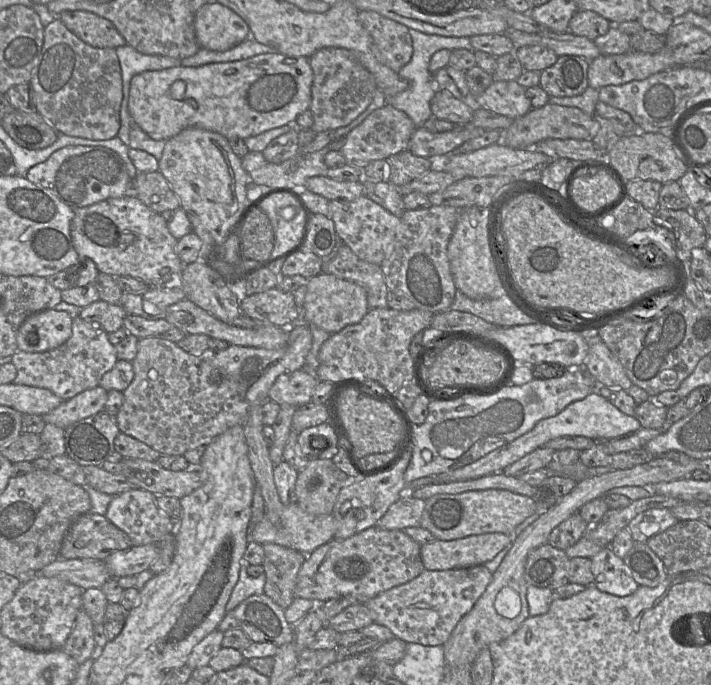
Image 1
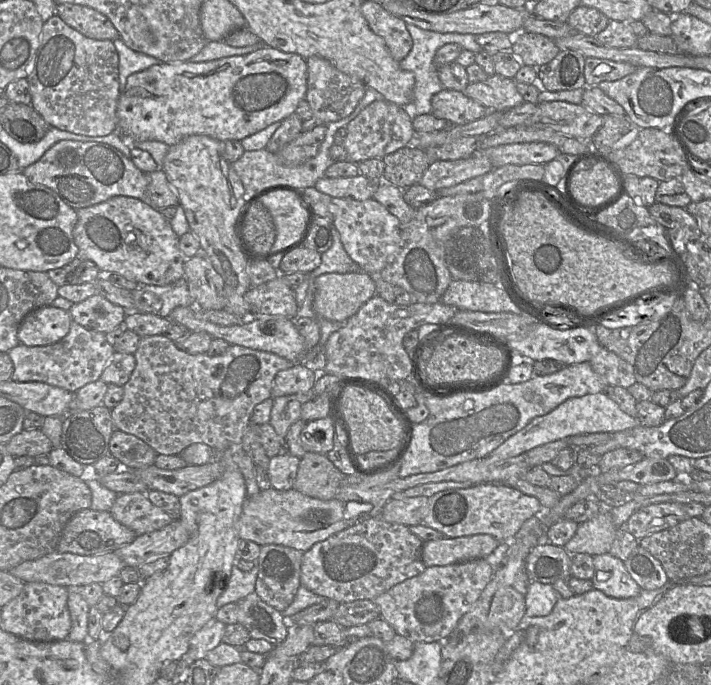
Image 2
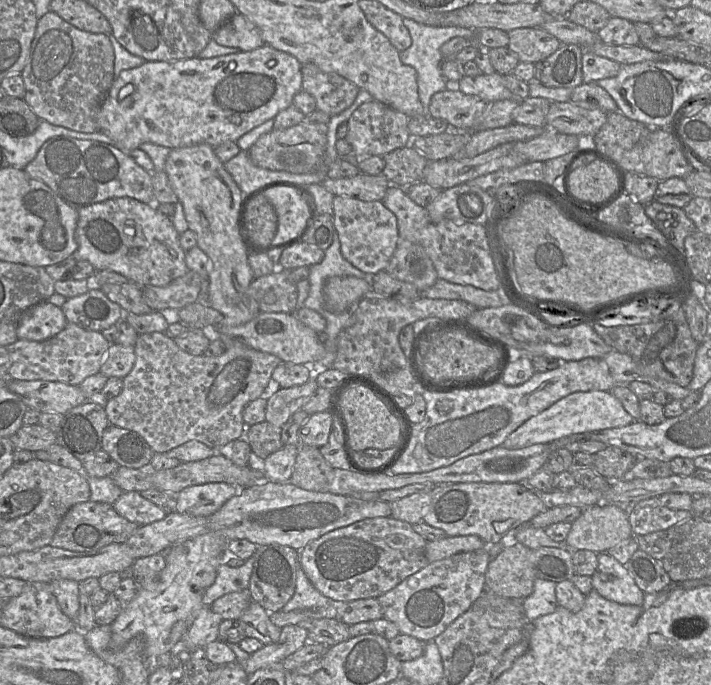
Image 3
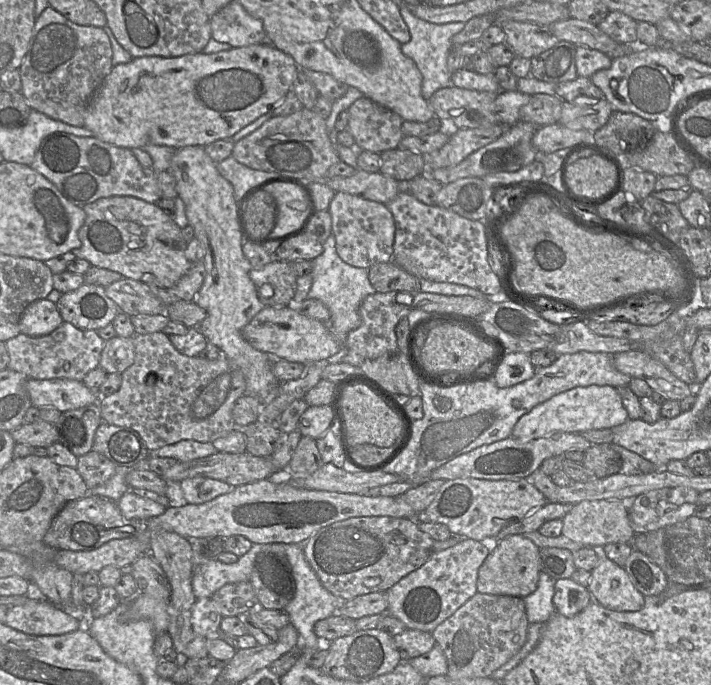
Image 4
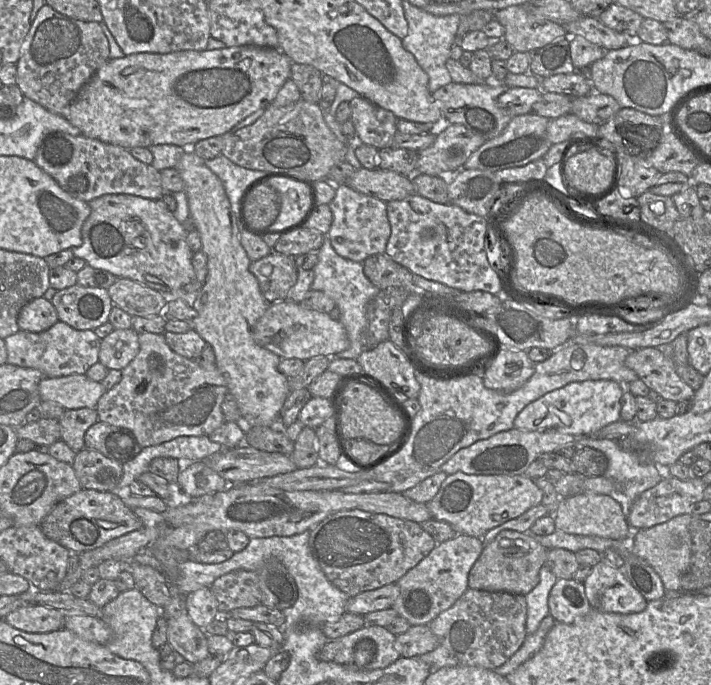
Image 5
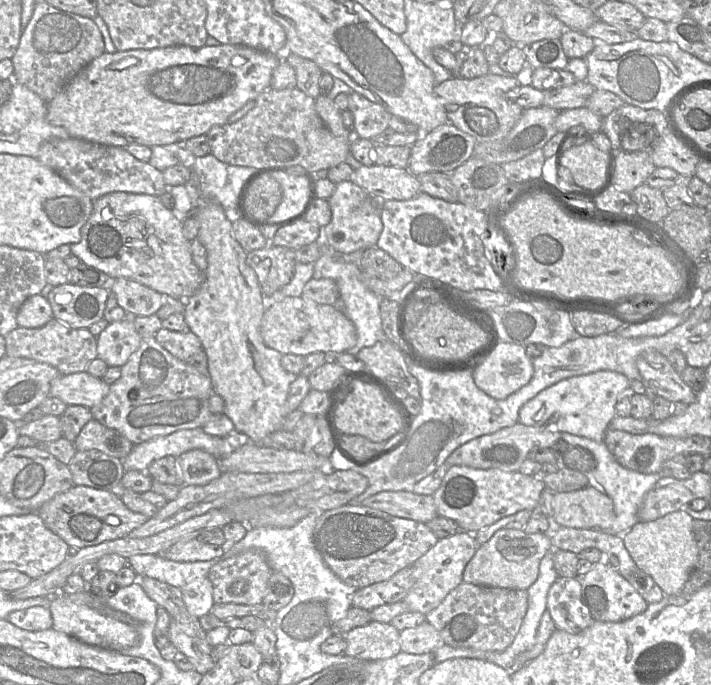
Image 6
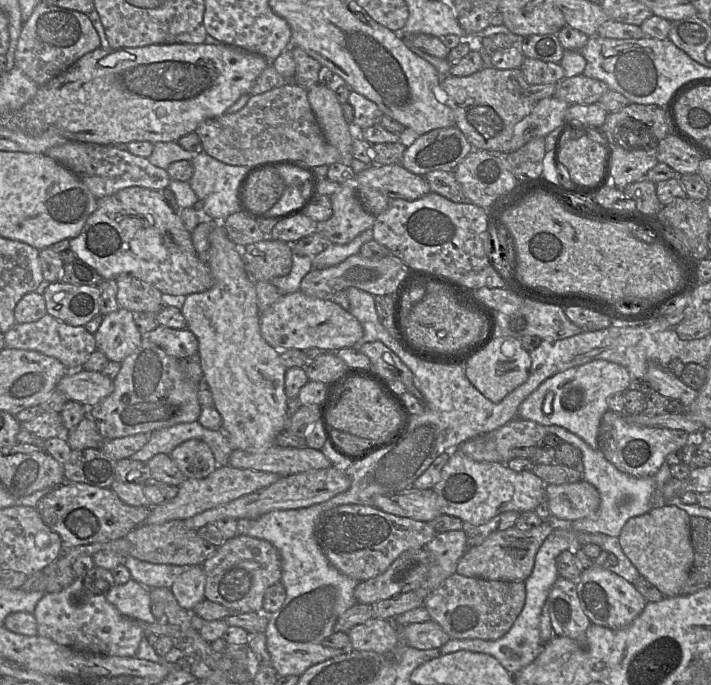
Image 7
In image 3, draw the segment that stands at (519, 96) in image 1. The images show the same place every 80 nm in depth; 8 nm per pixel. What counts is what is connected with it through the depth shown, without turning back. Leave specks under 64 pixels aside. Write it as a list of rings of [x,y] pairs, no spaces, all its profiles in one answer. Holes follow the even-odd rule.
[[[497,72],[473,77],[465,75],[455,85],[464,94],[477,96],[487,103],[515,99],[511,91],[504,85],[503,76]]]

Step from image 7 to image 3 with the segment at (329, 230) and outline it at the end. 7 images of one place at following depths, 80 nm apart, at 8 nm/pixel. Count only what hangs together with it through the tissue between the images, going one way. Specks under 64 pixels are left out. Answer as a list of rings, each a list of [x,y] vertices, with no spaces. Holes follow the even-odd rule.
[[[334,196],[332,205],[333,226],[339,235],[342,256],[366,274],[385,270],[399,242],[396,216],[381,201]]]

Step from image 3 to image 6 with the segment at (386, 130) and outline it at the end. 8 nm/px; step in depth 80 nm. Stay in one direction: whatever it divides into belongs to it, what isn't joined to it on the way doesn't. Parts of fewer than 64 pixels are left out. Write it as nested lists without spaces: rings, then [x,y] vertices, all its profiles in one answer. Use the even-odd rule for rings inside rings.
[[[355,91],[348,96],[348,109],[353,114],[354,129],[360,138],[373,140],[389,127],[392,114],[382,105],[369,101]]]

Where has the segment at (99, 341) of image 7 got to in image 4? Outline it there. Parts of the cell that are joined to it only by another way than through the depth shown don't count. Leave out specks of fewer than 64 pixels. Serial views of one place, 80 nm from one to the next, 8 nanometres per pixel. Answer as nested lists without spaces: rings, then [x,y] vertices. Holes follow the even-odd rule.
[[[115,336],[107,341],[100,357],[99,366],[110,373],[124,372],[134,362],[135,345],[134,337]]]

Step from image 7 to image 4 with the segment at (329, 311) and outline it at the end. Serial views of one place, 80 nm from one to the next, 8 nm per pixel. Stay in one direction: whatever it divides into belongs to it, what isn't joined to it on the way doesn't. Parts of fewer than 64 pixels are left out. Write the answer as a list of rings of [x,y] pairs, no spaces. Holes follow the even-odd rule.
[[[264,307],[242,329],[242,336],[252,347],[275,359],[305,365],[323,362],[340,351],[338,343],[322,322],[306,317],[289,307]]]

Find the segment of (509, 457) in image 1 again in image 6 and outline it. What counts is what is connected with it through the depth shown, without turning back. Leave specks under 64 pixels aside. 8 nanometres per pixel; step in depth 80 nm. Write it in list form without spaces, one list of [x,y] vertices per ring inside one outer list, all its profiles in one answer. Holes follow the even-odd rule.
[[[609,370],[564,379],[525,403],[519,411],[518,422],[603,441],[611,420],[616,416],[618,397],[626,391],[629,384],[630,380],[624,374]]]

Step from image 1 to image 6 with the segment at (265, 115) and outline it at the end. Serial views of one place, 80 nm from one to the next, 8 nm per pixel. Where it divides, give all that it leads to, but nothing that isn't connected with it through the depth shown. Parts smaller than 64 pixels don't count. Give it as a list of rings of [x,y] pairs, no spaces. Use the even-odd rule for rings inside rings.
[[[230,44],[104,52],[47,103],[46,119],[50,124],[64,128],[70,139],[85,139],[108,146],[183,144],[192,137],[207,134],[213,126],[228,124],[229,117],[248,101],[254,101],[261,93],[271,89],[272,75],[280,57]]]

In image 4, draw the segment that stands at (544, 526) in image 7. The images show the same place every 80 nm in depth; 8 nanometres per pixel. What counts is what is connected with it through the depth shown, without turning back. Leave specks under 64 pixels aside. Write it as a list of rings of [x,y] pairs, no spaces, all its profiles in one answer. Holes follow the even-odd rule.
[[[522,534],[508,535],[497,544],[491,546],[491,551],[478,571],[477,591],[493,595],[511,595],[526,597],[533,593],[539,581],[540,548]]]

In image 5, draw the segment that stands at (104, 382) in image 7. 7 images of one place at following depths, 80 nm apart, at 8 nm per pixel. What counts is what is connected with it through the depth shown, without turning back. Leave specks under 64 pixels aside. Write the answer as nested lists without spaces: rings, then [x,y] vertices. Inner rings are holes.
[[[86,374],[43,378],[39,383],[41,400],[57,403],[65,410],[94,409],[106,391],[101,382],[89,379]]]

